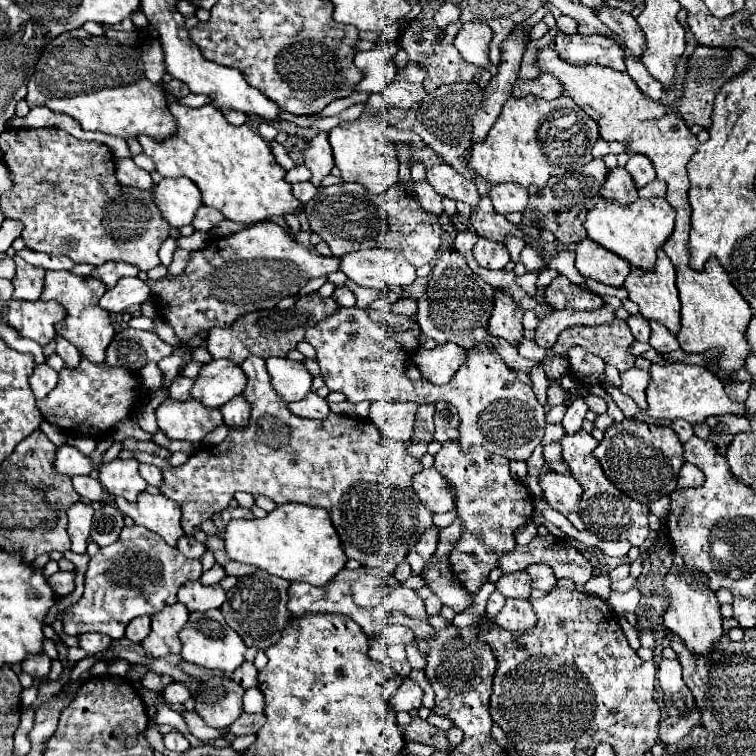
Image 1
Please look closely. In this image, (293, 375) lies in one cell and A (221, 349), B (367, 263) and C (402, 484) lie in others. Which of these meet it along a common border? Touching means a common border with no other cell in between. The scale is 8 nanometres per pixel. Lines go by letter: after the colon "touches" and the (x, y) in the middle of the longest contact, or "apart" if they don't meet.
A: touches (275, 356)
B: apart
C: touches (272, 385)

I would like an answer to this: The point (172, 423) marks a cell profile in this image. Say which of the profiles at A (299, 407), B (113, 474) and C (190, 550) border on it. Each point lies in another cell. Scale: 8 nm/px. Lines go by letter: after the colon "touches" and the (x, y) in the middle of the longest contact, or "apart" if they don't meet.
A: apart
B: apart
C: apart

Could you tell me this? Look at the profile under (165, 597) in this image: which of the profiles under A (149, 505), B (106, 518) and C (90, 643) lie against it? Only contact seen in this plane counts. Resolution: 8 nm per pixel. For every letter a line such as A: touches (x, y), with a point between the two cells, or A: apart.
A: touches (156, 533)
B: touches (115, 540)
C: touches (98, 631)

